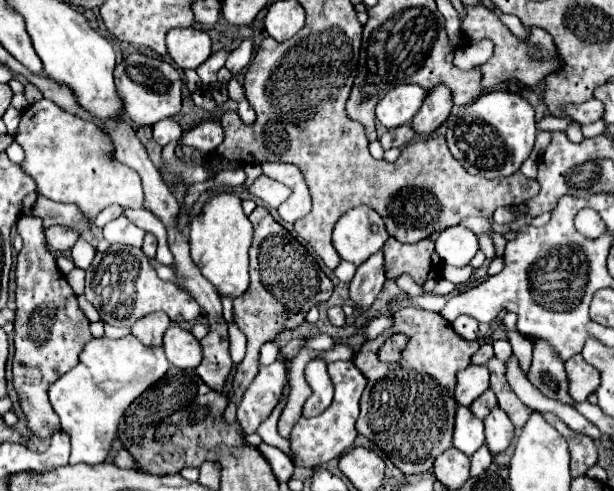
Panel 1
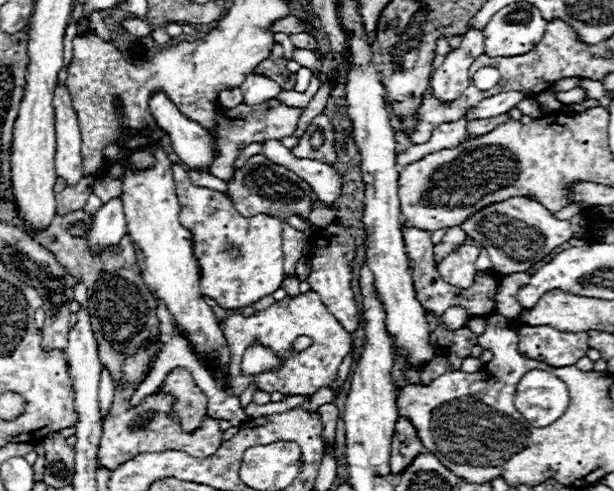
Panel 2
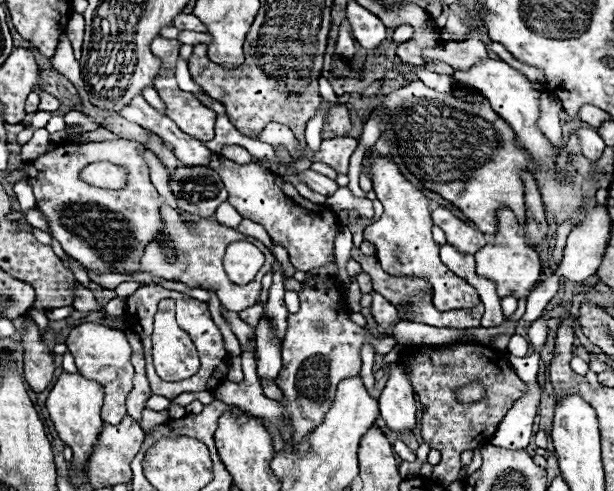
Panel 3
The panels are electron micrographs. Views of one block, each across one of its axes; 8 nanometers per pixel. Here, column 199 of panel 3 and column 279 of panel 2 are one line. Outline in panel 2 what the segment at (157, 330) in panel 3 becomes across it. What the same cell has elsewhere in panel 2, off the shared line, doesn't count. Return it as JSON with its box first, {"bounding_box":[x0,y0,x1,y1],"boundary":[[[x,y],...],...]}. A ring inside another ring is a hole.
{"bounding_box":[242,344,282,376],"boundary":[[[252,344],[246,348],[244,356],[242,356],[242,374],[250,376],[250,374],[260,374],[260,372],[274,372],[282,366],[280,358],[276,356],[276,352],[272,352],[270,348],[258,344]]]}

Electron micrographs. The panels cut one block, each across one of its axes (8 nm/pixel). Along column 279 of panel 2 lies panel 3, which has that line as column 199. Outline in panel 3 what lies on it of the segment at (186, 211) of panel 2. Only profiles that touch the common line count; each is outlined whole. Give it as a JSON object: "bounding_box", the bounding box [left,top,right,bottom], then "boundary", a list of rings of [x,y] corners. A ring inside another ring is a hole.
{"bounding_box":[134,204,274,312],"boundary":[[[162,204],[160,206],[160,216],[162,216],[162,232],[144,248],[144,256],[140,260],[140,268],[134,274],[140,274],[140,272],[148,272],[152,276],[160,276],[164,280],[176,280],[176,282],[184,282],[188,284],[190,288],[202,288],[202,290],[212,290],[220,304],[226,308],[226,310],[232,310],[232,312],[242,312],[250,306],[254,306],[260,298],[260,278],[272,270],[272,262],[274,262],[274,256],[272,252],[260,242],[254,238],[254,244],[264,252],[266,256],[266,262],[264,266],[260,268],[260,272],[256,274],[256,278],[246,284],[246,286],[236,286],[228,280],[226,272],[224,272],[224,266],[222,266],[222,258],[224,258],[224,244],[228,244],[228,240],[252,240],[252,236],[244,236],[242,232],[234,230],[234,228],[228,228],[212,218],[198,218],[198,220],[192,220],[190,224],[186,224],[182,220],[182,216],[170,208],[168,204]]]}

